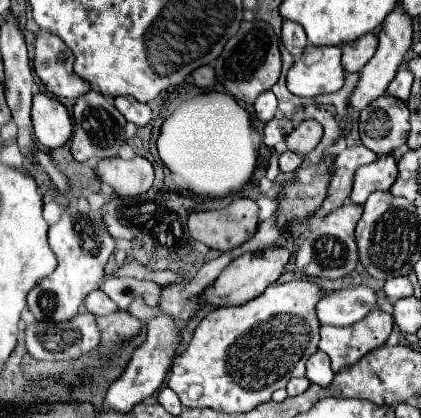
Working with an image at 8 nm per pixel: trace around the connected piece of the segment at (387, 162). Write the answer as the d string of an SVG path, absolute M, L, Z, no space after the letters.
M381 156L369 166L361 166L355 174L351 202L365 204L367 196L377 190L389 190L397 178L397 164L391 156Z

